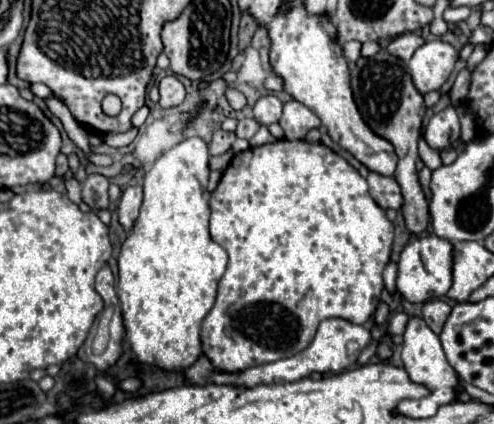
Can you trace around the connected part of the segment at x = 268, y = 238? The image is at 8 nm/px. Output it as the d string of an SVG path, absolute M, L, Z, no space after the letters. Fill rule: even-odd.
M279 140L275 144L265 144L257 148L249 148L241 154L235 154L231 160L229 168L223 172L223 178L217 186L217 190L211 194L211 220L209 220L209 232L213 242L221 244L225 252L229 254L229 264L219 280L219 290L217 290L217 302L213 310L205 316L203 326L201 326L201 348L203 354L213 362L217 370L223 372L239 372L255 364L265 364L265 362L275 362L281 358L289 358L301 350L305 350L319 326L321 320L327 318L343 318L353 324L365 324L377 304L379 296L383 290L383 268L389 262L391 256L391 242L393 242L393 224L387 220L385 210L375 204L375 200L367 192L367 182L365 178L339 154L335 154L331 148L323 144L309 144L303 140Z

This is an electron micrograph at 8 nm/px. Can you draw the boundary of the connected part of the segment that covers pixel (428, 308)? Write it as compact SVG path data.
M427 300L427 302L423 304L423 310L421 310L423 320L427 322L427 326L429 326L435 334L441 332L443 324L445 324L445 320L447 320L447 316L449 316L449 312L451 312L451 306L449 306L445 300Z

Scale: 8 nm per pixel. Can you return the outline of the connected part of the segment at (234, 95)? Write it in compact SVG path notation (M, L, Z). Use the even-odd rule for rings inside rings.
M227 88L225 90L225 98L227 98L227 102L229 102L229 106L233 108L233 110L241 110L247 102L245 102L245 96L239 92L239 90L235 90L235 88Z

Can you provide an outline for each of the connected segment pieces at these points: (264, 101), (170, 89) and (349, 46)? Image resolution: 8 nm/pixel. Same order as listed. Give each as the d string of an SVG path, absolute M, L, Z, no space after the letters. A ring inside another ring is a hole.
M269 94L269 96L263 96L263 98L259 98L259 100L255 102L255 106L253 106L253 116L255 116L255 120L257 120L259 124L269 126L269 124L273 124L273 122L279 122L279 118L281 118L281 108L283 108L281 100L279 100L277 96Z
M165 76L159 82L159 106L173 108L185 100L185 86L177 76Z
M357 40L345 42L345 44L343 44L343 54L345 54L345 58L351 60L351 62L357 62L359 56L361 56L361 46L363 46L363 44L357 42Z

